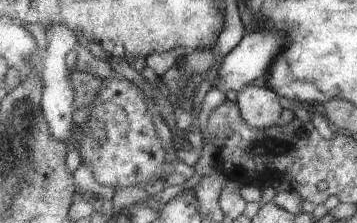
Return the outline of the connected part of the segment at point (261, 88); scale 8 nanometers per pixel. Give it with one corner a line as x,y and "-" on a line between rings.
264,82
252,83
238,93
238,106
244,119
257,128
270,129
283,123
282,96

